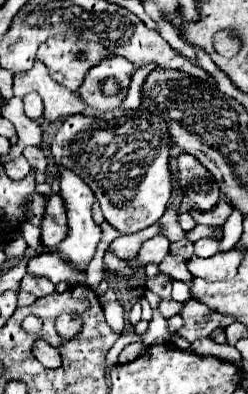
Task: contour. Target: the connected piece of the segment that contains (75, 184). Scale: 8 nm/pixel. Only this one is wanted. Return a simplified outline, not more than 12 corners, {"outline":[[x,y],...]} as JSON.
{"outline":[[67,169],[61,197],[69,235],[57,247],[67,263],[83,271],[103,237],[91,219],[93,191]]}

